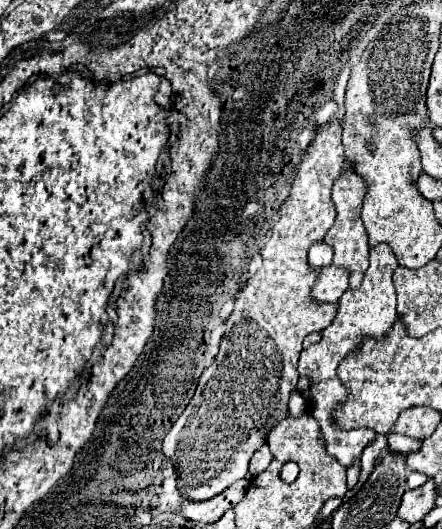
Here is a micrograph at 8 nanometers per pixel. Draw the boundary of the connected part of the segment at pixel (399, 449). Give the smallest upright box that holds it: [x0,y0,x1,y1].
[386,432,422,458]

